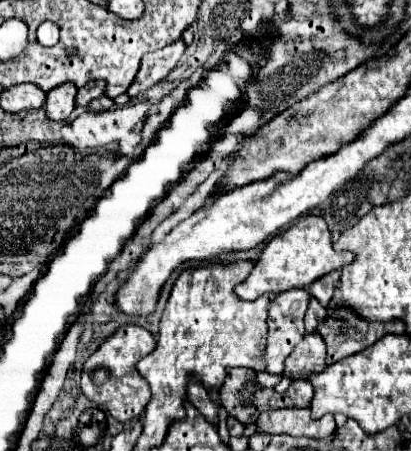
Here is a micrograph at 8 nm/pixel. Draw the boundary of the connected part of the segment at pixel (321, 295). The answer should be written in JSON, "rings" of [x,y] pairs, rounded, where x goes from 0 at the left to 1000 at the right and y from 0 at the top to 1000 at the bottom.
{"rings":[[[800,605],[796,614],[786,614],[786,623],[766,623],[766,632],[757,632],[752,650],[757,650],[786,681],[796,681],[796,676],[805,672],[810,641],[825,632],[825,610],[830,610],[830,605]]]}

